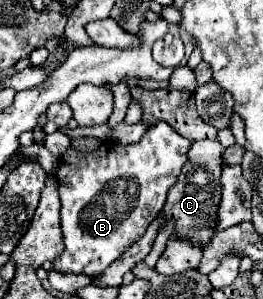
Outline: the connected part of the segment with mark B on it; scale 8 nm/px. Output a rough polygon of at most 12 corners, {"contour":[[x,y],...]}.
{"contour":[[191,141],[73,145],[57,169],[65,249],[95,277],[165,205]]}

